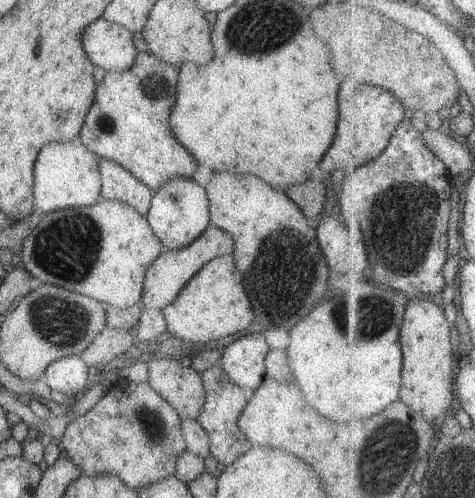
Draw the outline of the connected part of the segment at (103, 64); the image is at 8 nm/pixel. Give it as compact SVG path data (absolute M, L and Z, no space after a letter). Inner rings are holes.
M103 17L84 28L81 42L91 64L106 72L126 71L139 53L133 44L132 33Z

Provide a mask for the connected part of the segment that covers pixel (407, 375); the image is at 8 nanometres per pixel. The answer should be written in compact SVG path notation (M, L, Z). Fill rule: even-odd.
M411 298L402 326L402 347L404 352L402 389L399 400L421 413L431 422L438 422L445 414L452 412L454 402L454 372L456 356L451 344L451 328L443 310L435 302Z

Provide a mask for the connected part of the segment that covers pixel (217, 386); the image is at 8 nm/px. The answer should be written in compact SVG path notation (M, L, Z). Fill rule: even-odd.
M221 366L204 370L200 377L204 388L205 400L196 421L207 432L210 440L209 452L219 464L227 466L251 448L249 439L239 430L237 419L245 408L248 393L239 388Z

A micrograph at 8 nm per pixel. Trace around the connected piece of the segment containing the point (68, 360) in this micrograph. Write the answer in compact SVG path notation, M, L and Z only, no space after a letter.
M78 355L64 356L45 368L42 380L51 391L78 397L87 384L87 368Z

